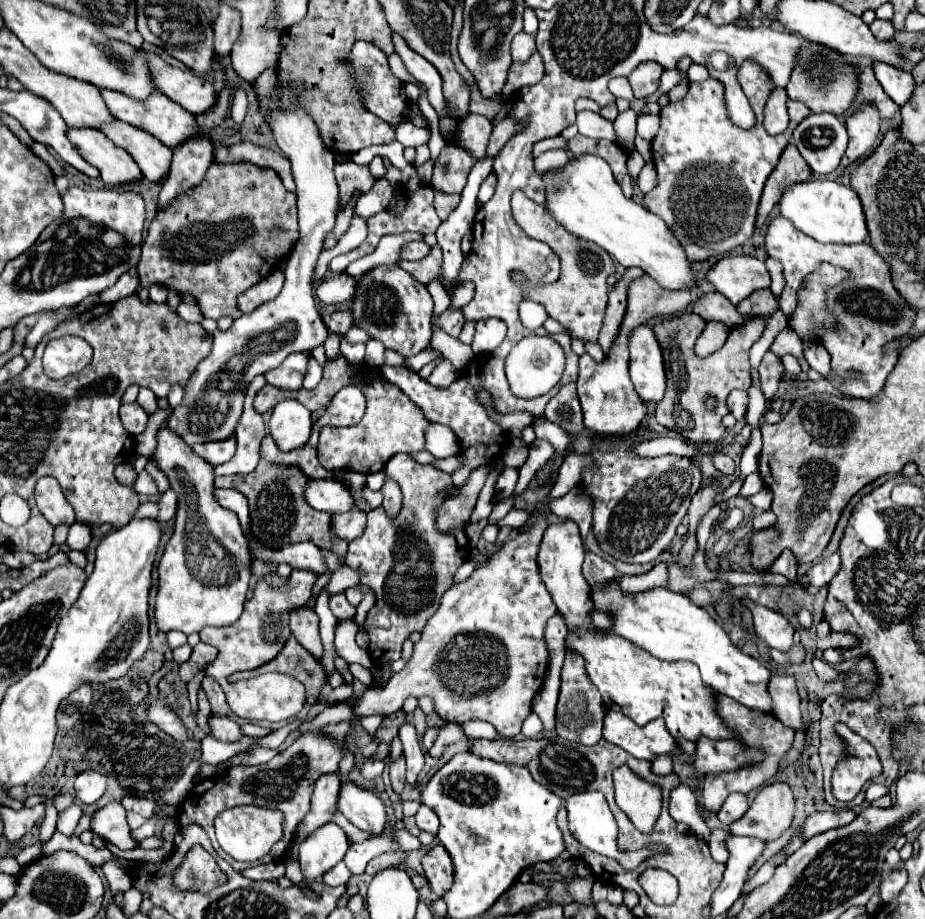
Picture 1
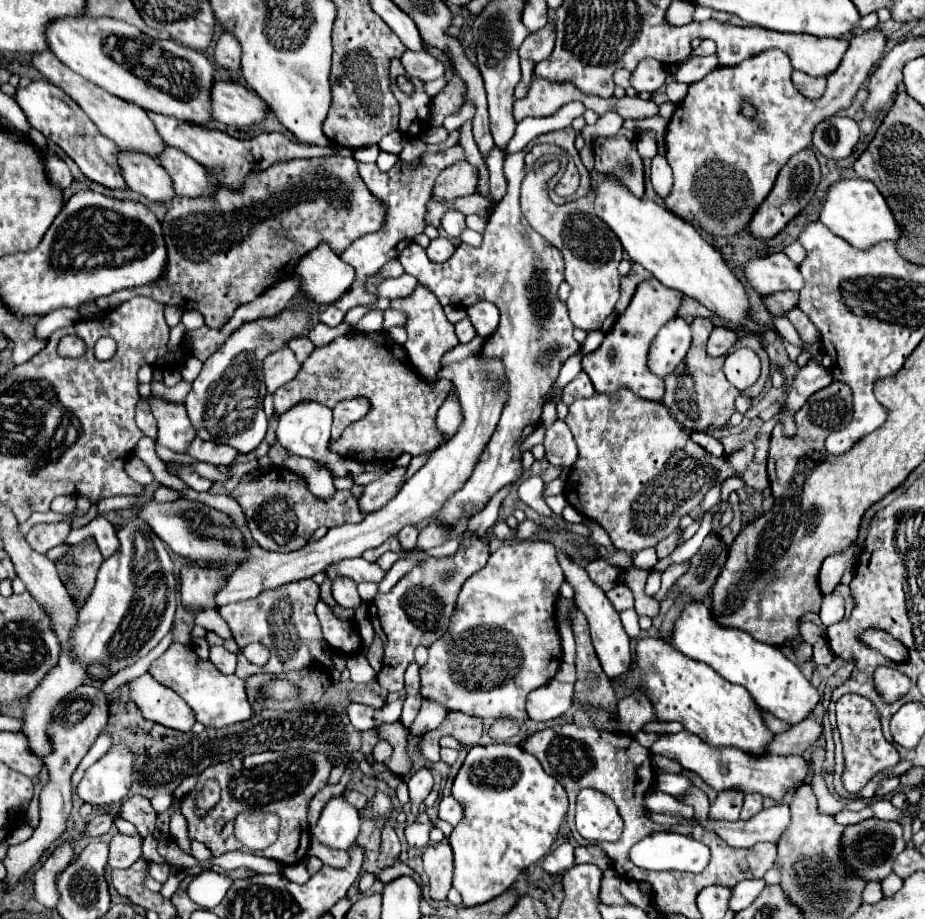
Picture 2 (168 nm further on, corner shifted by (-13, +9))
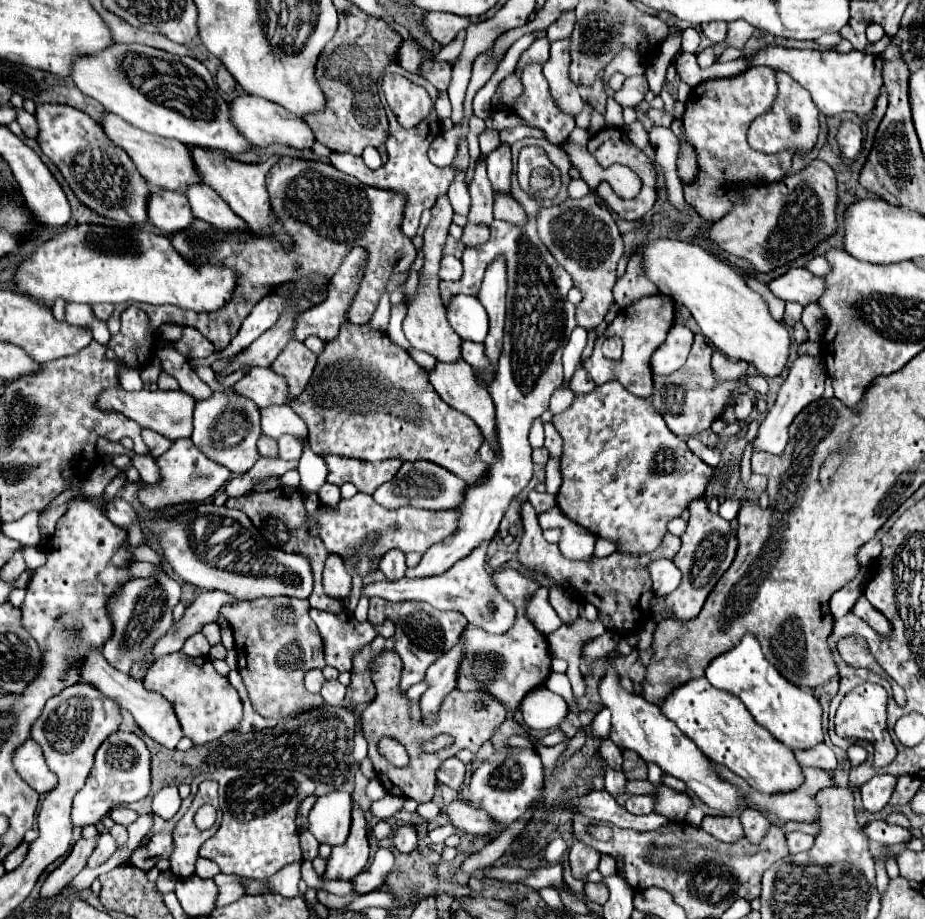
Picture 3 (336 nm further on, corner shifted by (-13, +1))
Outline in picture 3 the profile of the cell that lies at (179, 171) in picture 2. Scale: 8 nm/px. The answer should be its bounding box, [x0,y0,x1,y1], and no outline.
[185,184,247,230]

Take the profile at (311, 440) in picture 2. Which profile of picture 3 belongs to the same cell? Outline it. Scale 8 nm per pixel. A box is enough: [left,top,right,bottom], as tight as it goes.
[279,436,305,460]

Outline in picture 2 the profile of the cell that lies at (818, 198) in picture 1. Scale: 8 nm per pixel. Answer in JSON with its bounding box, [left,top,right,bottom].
[821,178,901,250]

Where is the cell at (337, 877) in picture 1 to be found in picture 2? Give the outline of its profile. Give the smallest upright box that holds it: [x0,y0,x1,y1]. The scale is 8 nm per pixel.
[307,840,349,868]

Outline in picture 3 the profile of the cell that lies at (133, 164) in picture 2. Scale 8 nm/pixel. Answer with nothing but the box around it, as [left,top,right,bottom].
[149,188,193,234]

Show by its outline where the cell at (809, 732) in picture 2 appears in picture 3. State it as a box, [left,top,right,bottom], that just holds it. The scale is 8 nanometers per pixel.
[795,742,837,770]

